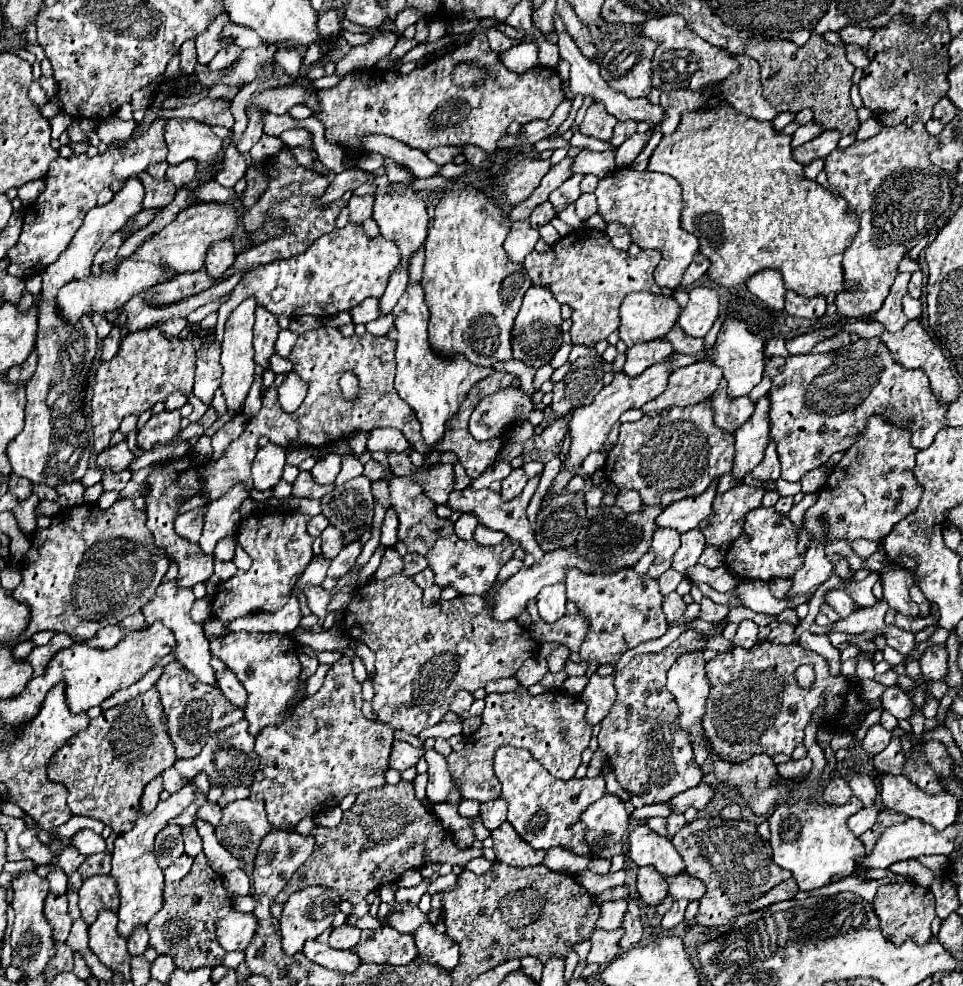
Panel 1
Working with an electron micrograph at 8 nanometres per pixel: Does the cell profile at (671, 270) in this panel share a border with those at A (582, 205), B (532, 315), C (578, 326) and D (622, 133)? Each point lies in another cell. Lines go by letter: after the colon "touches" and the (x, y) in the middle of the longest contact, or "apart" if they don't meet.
A: touches (596, 202)
B: apart
C: touches (657, 264)
D: apart

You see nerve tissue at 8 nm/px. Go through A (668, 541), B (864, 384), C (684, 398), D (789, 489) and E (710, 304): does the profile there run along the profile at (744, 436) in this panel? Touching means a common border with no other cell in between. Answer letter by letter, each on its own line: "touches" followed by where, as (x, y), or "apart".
A: apart
B: touches (768, 418)
C: apart
D: apart
E: apart

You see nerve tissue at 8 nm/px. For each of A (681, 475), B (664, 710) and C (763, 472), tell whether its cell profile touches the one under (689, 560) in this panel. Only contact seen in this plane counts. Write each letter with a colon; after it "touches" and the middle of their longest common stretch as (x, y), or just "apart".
A: apart
B: apart
C: apart

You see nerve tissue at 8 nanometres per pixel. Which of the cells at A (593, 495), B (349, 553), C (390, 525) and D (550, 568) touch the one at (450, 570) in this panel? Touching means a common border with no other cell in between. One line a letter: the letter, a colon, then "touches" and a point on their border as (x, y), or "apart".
A: apart
B: apart
C: touches (397, 521)
D: touches (489, 588)

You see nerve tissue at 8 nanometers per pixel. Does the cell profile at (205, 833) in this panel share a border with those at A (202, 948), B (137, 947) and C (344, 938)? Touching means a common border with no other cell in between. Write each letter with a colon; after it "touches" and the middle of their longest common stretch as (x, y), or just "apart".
A: touches (209, 865)
B: apart
C: apart

